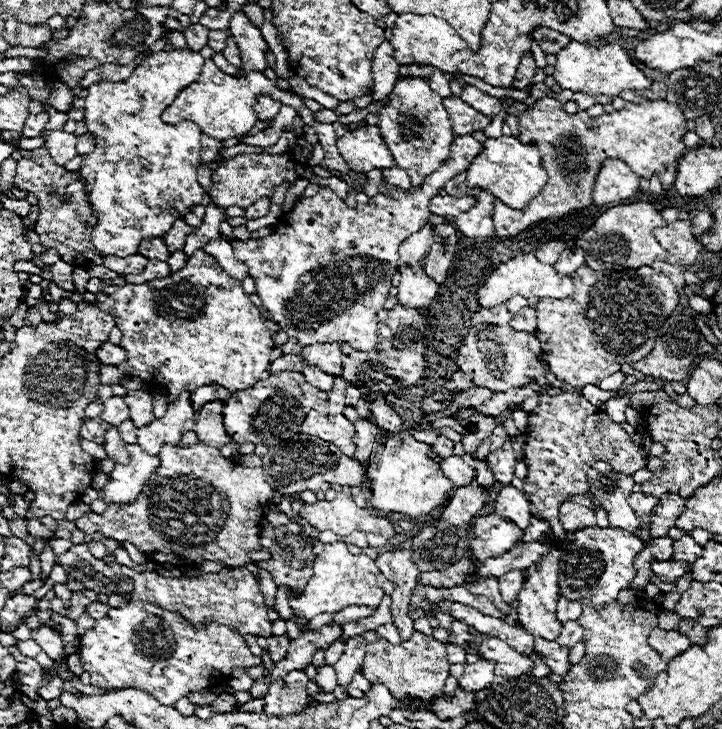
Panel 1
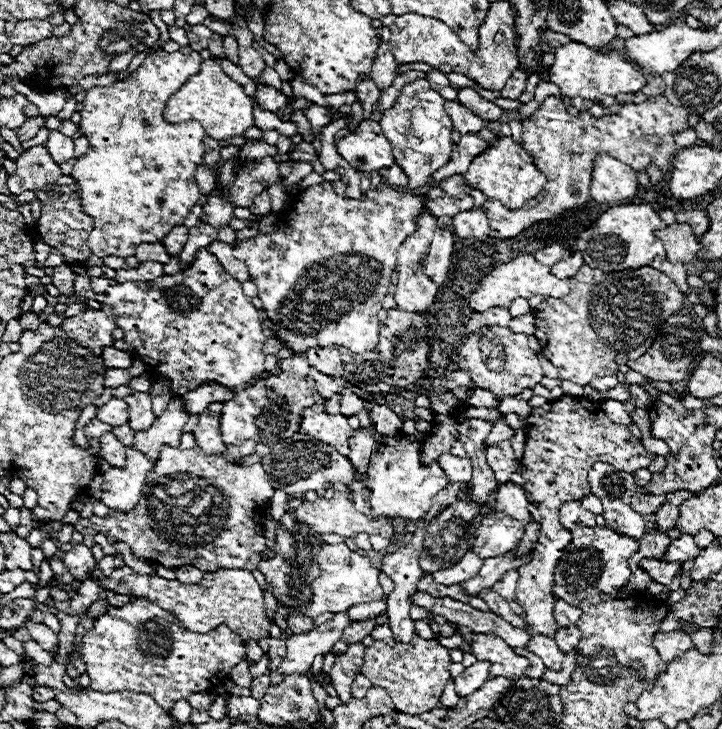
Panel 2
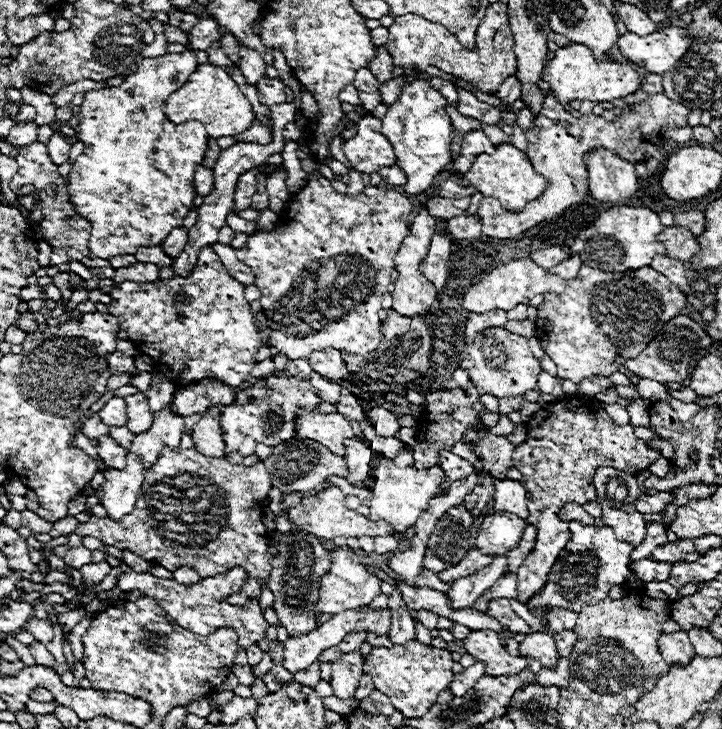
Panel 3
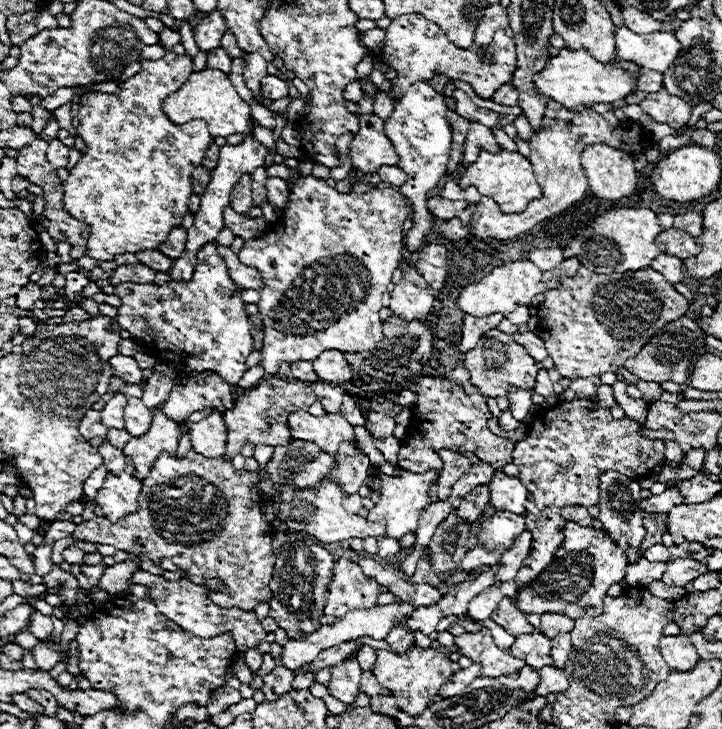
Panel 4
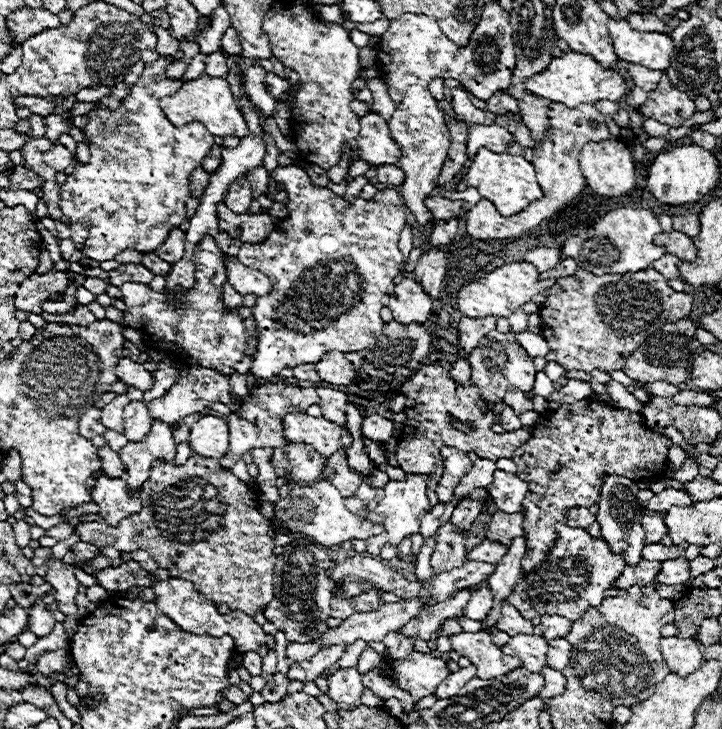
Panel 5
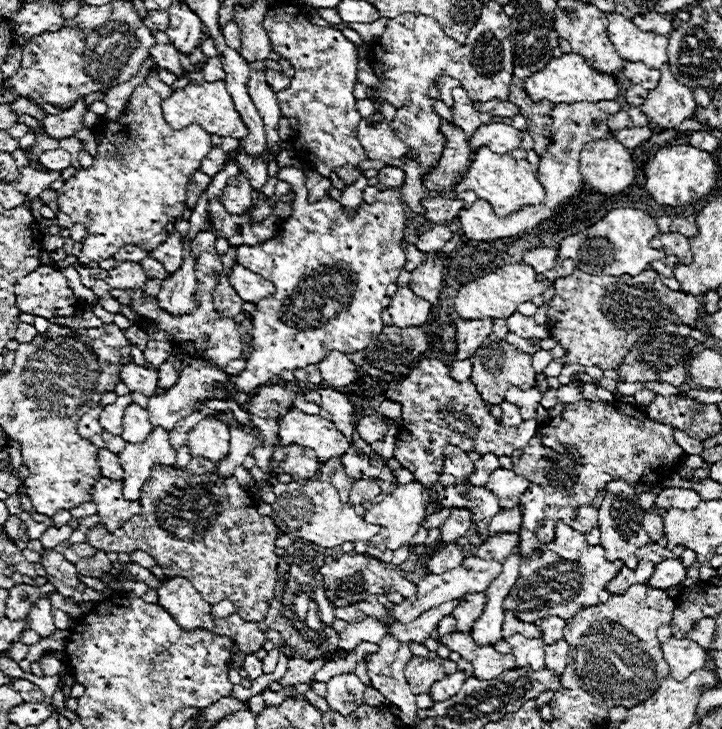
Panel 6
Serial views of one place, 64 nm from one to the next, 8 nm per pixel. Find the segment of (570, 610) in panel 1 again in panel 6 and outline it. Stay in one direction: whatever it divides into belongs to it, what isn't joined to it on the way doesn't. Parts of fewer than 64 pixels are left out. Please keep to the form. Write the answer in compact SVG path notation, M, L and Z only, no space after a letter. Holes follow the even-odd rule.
M550 616L550 618L542 618L540 622L540 630L542 630L542 642L548 646L548 644L554 644L558 640L562 640L564 636L564 626L566 622L558 616Z

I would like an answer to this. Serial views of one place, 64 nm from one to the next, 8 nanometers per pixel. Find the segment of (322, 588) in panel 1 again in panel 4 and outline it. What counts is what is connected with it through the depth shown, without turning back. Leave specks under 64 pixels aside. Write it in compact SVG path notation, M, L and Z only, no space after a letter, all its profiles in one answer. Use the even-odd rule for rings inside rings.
M340 558L334 564L334 576L328 584L328 606L326 614L328 616L344 616L350 610L360 610L360 608L374 608L376 598L378 598L378 582L370 582L360 570L360 566L352 560Z

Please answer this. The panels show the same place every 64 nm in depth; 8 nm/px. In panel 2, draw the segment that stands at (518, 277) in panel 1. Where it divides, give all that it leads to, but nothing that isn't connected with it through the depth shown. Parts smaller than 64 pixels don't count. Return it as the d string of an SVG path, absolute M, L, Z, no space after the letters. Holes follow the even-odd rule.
M524 254L524 256L518 256L506 264L500 264L496 266L480 284L478 288L472 292L470 296L470 302L468 306L476 312L486 312L494 306L504 306L504 308L510 308L510 304L514 302L514 298L530 298L530 296L552 296L552 298L562 298L570 292L570 286L568 286L568 280L560 280L556 278L550 268L542 266L540 262L534 260L534 256L530 254Z

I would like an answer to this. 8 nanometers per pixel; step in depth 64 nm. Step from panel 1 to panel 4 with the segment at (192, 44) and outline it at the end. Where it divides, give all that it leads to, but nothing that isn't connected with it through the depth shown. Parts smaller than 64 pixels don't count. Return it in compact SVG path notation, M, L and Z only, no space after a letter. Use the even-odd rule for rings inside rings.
M214 10L206 18L202 18L200 24L194 28L194 40L202 52L210 52L214 48L220 48L220 38L226 30L228 28L222 12Z

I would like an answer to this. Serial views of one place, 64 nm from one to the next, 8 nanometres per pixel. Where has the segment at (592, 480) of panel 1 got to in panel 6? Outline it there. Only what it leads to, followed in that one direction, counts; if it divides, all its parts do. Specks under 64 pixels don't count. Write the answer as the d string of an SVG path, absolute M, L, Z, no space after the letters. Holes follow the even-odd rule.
M612 480L608 482L608 494L604 496L602 504L600 504L600 514L598 514L598 528L602 532L602 548L606 550L606 560L616 562L622 560L624 566L628 566L630 570L636 568L638 560L634 558L634 552L638 550L638 546L646 546L650 544L650 536L644 532L642 528L642 516L644 510L638 506L638 496L634 492L634 486L626 484L624 480Z

